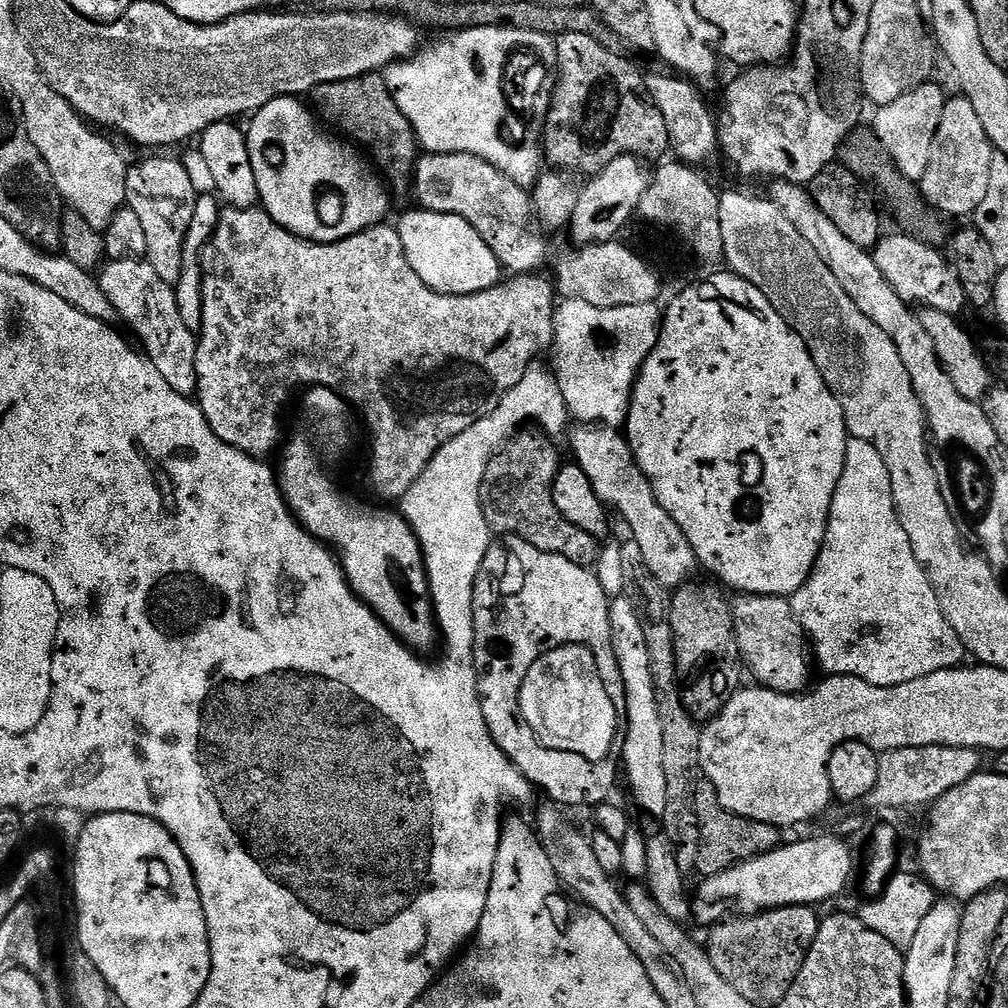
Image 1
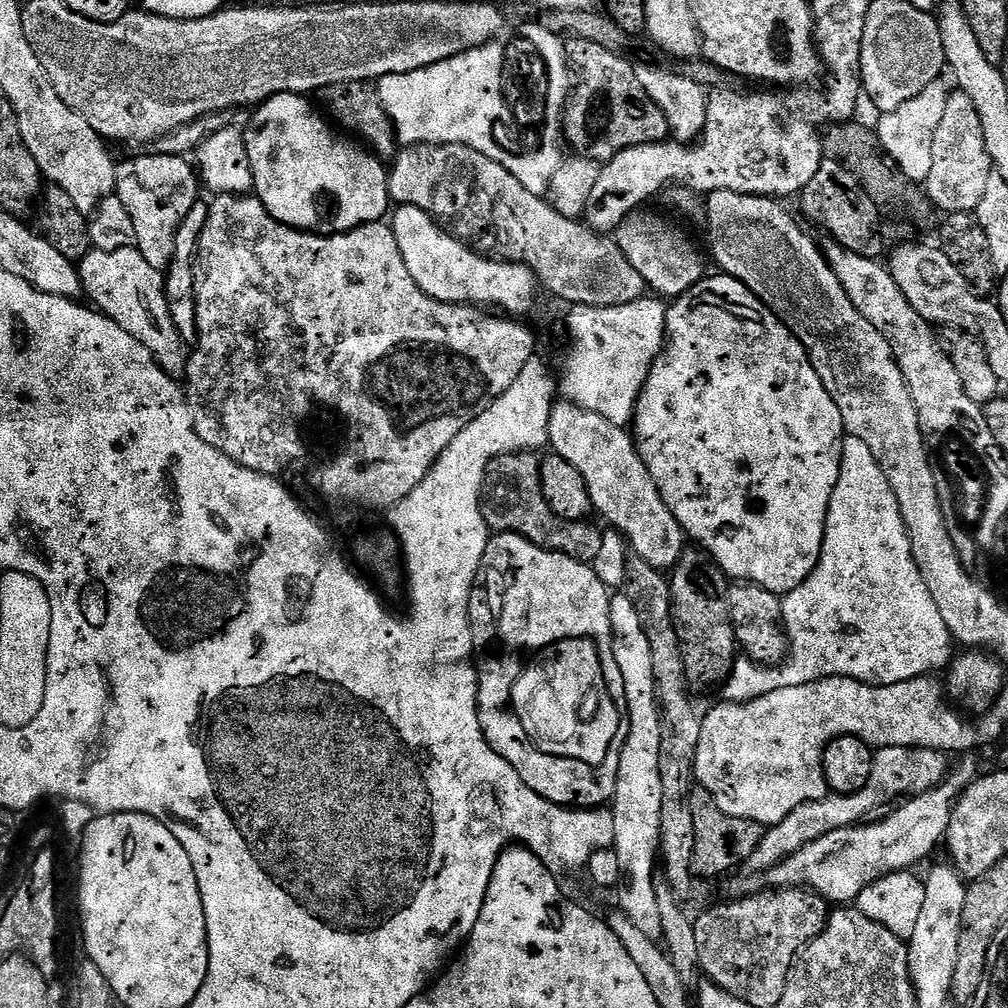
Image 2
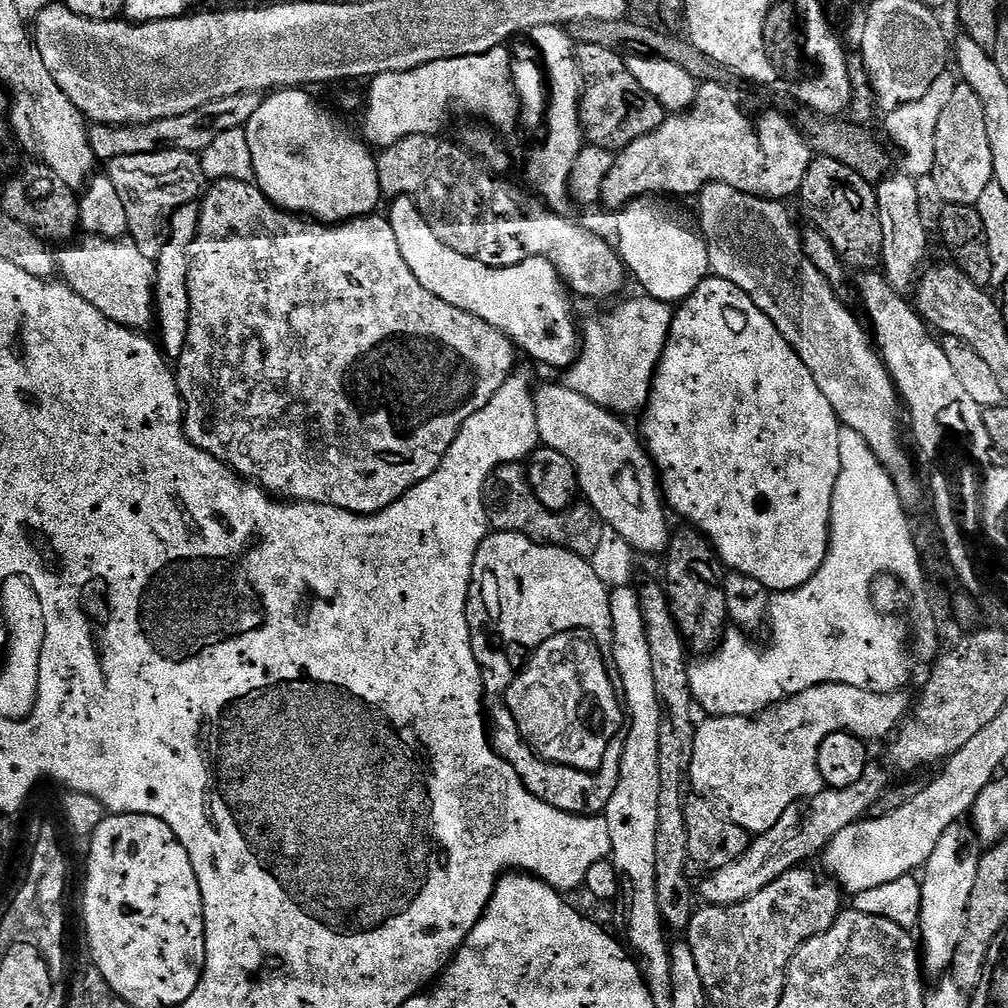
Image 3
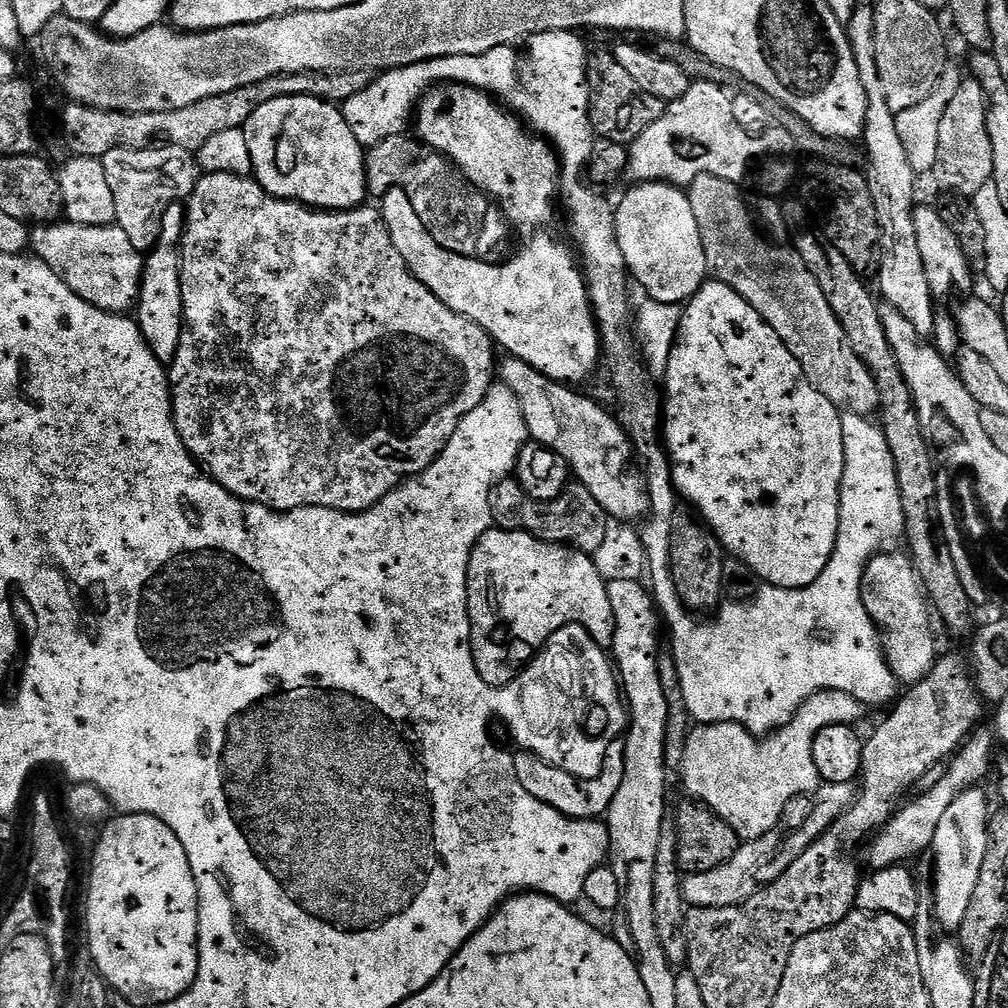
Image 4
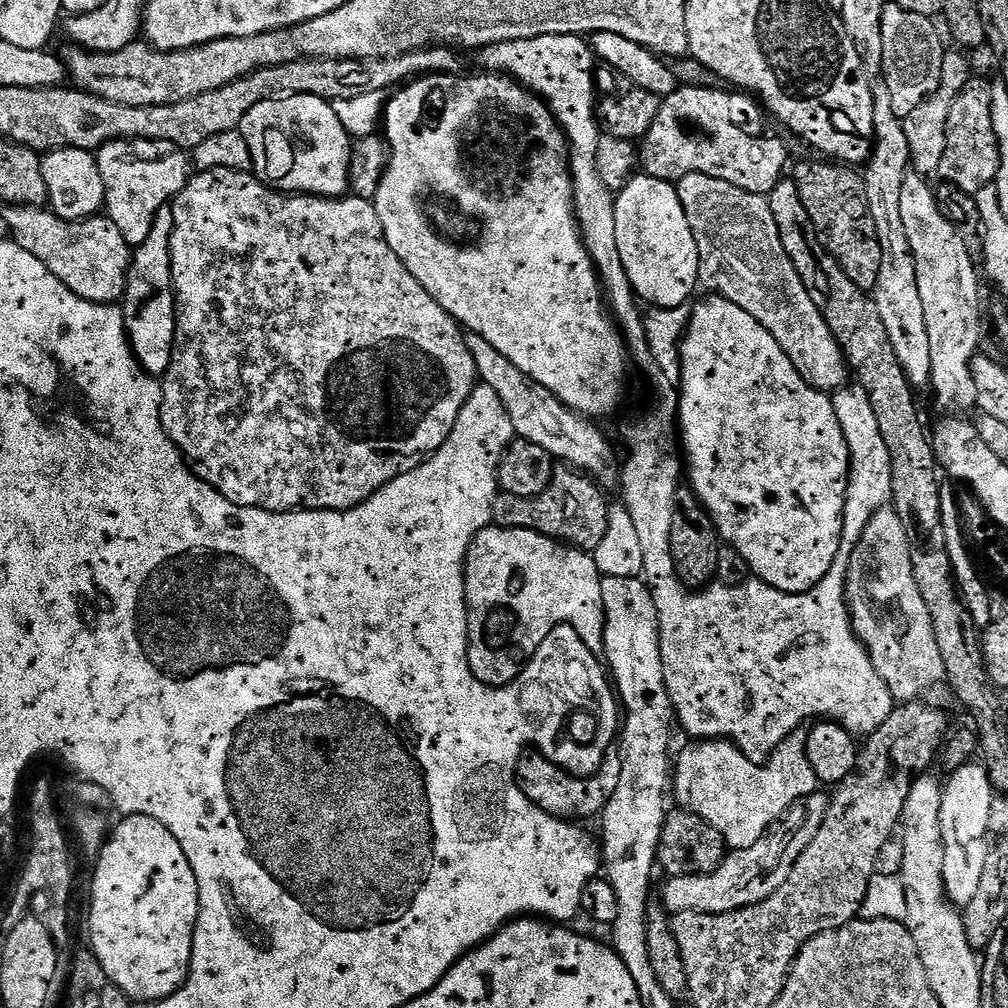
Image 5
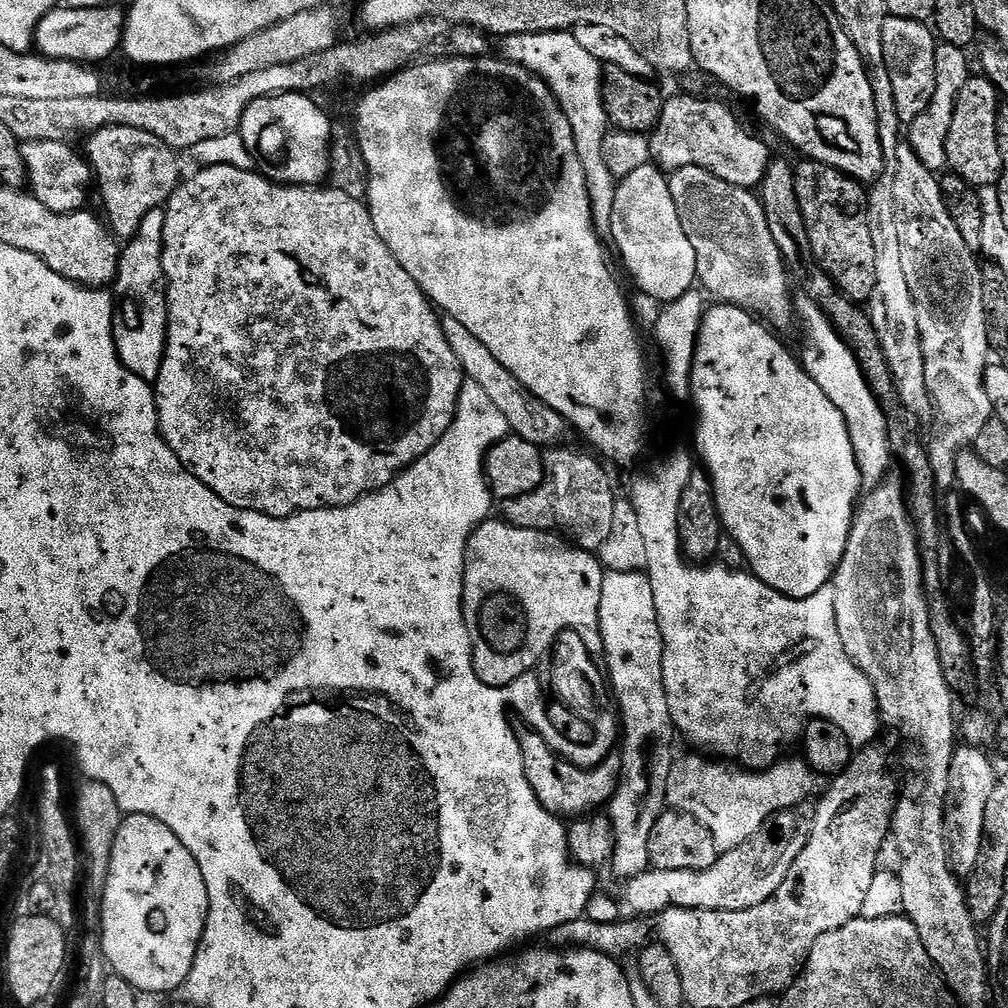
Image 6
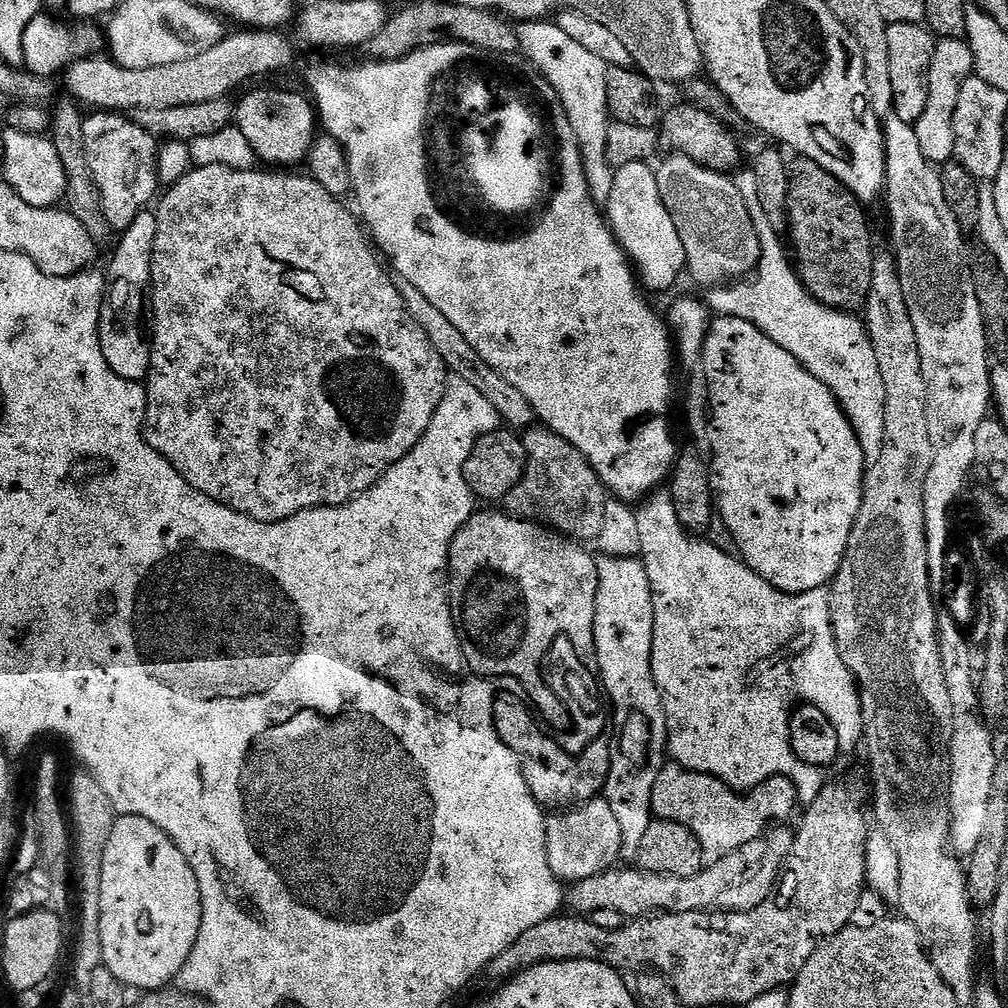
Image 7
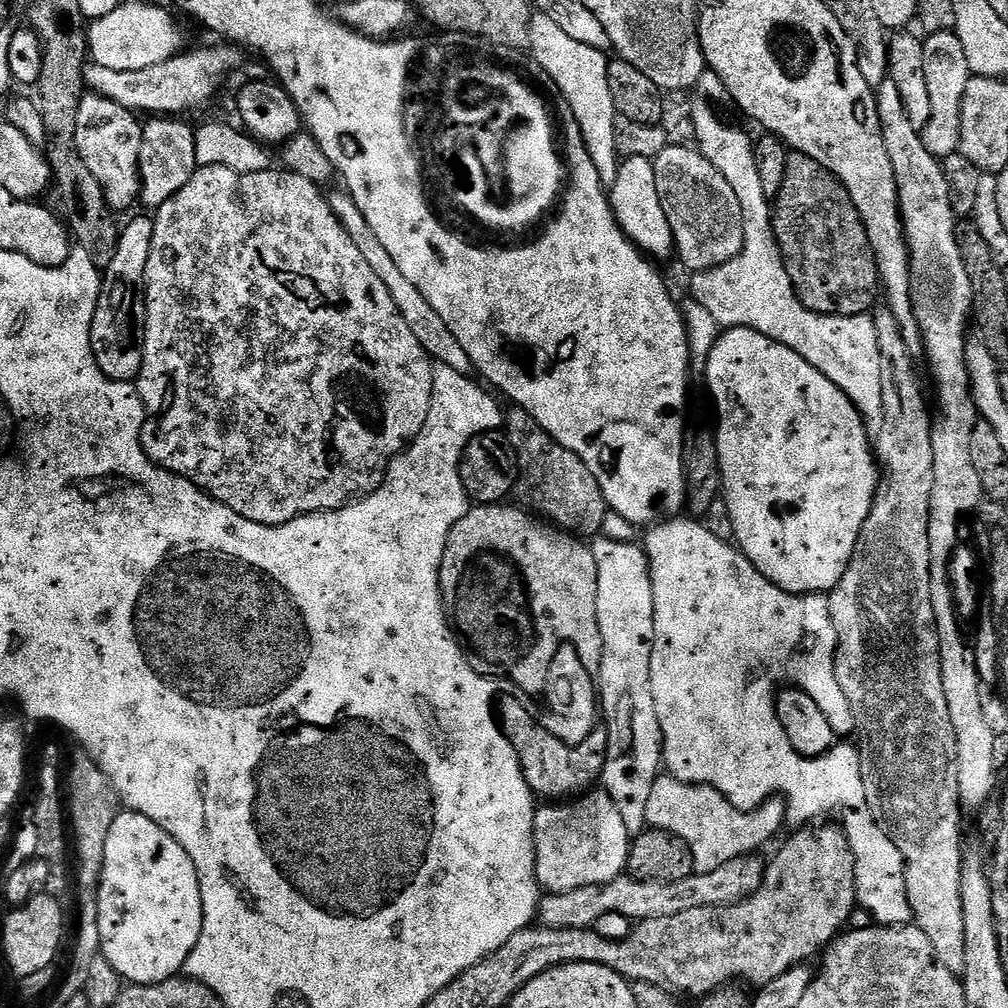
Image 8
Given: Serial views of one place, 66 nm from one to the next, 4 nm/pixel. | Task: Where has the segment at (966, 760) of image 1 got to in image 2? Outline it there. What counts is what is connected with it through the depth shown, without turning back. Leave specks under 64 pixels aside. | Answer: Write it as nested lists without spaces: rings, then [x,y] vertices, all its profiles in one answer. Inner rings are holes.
[[[878,748],[872,754],[872,769],[870,770],[870,782],[862,786],[854,794],[831,794],[821,795],[819,800],[811,800],[798,810],[794,810],[782,822],[771,825],[765,831],[758,850],[748,859],[747,871],[767,873],[769,868],[778,866],[787,856],[793,856],[802,846],[822,838],[822,834],[830,834],[833,830],[843,828],[855,828],[864,821],[866,814],[877,810],[878,806],[889,803],[890,796],[899,798],[911,798],[921,796],[944,783],[950,775],[949,757],[943,752],[933,748]]]

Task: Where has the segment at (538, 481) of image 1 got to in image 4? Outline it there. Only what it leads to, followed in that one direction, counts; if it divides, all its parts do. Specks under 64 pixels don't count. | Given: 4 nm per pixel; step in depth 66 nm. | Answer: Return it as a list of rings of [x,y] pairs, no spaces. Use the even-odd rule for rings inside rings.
[[[514,478],[496,481],[490,490],[490,514],[492,523],[497,528],[507,532],[529,532],[540,540],[551,544],[563,544],[570,548],[577,548],[579,552],[593,554],[605,539],[606,526],[609,517],[605,516],[602,506],[591,498],[584,498],[580,504],[580,520],[571,524],[568,520],[560,520],[556,512],[552,512],[553,505],[548,502],[531,500],[520,489],[520,484]]]

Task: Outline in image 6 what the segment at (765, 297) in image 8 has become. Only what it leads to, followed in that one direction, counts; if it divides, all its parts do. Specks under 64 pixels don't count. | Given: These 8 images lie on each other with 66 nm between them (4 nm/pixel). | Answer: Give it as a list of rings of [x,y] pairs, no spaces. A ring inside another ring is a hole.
[[[801,298],[795,301],[795,311],[804,319],[804,332],[808,335],[808,345],[804,348],[802,363],[804,369],[822,386],[822,394],[842,410],[842,418],[846,418],[846,430],[850,430],[850,446],[854,446],[854,458],[860,467],[860,479],[865,485],[880,483],[889,475],[891,464],[894,464],[892,447],[888,441],[888,417],[879,398],[872,393],[863,370],[852,347],[843,340],[831,320],[824,315],[822,309],[812,300]]]

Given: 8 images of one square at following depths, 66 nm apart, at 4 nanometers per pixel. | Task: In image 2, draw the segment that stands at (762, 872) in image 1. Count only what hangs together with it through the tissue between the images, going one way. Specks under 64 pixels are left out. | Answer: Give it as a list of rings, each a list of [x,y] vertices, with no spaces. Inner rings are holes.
[[[964,758],[960,765],[955,765],[954,771],[949,775],[944,783],[936,788],[931,788],[929,792],[924,792],[921,796],[913,796],[905,799],[904,804],[895,809],[895,811],[885,818],[884,821],[877,824],[865,824],[863,822],[856,825],[855,828],[843,828],[842,830],[833,830],[830,834],[822,834],[814,842],[802,846],[793,856],[787,858],[778,866],[769,868],[766,873],[766,879],[769,880],[773,889],[777,888],[810,888],[817,892],[822,899],[827,900],[832,906],[848,906],[874,882],[878,882],[884,876],[889,876],[891,872],[906,872],[915,869],[915,864],[920,864],[936,847],[941,847],[942,841],[947,837],[950,818],[952,817],[952,807],[964,793],[964,789],[977,779],[976,764],[972,758]]]

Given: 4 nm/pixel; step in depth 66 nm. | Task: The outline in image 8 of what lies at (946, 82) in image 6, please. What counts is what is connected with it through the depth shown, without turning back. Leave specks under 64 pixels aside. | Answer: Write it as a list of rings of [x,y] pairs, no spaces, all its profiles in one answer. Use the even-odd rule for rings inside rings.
[[[955,31],[933,32],[924,40],[926,54],[926,87],[930,93],[930,122],[923,130],[924,145],[937,158],[954,155],[960,151],[962,130],[962,94],[966,94],[966,82],[972,77],[966,62],[962,42],[958,42]]]

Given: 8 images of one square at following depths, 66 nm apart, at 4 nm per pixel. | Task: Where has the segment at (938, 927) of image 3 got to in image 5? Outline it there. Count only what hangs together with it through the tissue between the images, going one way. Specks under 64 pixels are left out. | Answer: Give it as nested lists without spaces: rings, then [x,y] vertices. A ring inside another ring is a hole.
[[[971,762],[951,773],[952,780],[943,785],[944,797],[940,811],[940,833],[944,857],[942,858],[942,878],[946,886],[948,901],[963,910],[974,898],[985,869],[987,852],[987,823],[994,799],[994,789],[988,771],[983,763]]]

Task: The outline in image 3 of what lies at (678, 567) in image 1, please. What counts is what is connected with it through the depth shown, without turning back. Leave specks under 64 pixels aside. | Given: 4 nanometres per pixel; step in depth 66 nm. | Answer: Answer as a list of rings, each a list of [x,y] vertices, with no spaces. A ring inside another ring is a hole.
[[[563,383],[544,384],[535,389],[534,395],[540,444],[550,450],[558,450],[562,458],[570,458],[580,483],[580,492],[588,499],[591,511],[599,516],[605,525],[613,527],[637,553],[663,553],[670,539],[669,513],[666,511],[666,501],[662,495],[656,466],[641,437],[637,433],[635,436],[620,421],[623,419],[617,413],[609,412],[607,408],[590,402],[590,398],[582,398],[582,394],[574,394],[574,390],[565,388]]]

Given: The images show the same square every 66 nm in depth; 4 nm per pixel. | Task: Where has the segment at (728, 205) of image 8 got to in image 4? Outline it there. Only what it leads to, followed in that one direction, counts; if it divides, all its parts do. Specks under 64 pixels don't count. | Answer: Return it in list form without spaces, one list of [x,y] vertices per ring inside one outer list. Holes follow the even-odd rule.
[[[713,176],[694,178],[694,182],[687,185],[686,191],[690,210],[694,210],[694,218],[702,234],[702,250],[706,254],[709,273],[723,284],[729,284],[754,310],[758,310],[758,314],[772,327],[774,334],[782,338],[786,350],[794,354],[806,379],[822,395],[830,398],[830,402],[834,402],[844,412],[871,417],[880,407],[874,378],[868,367],[856,357],[854,350],[850,350],[846,334],[834,310],[830,310],[826,294],[822,294],[822,286],[818,286],[818,282],[806,270],[806,264],[793,248],[781,209],[771,208],[760,200],[747,200],[744,197],[747,195],[737,185]]]

